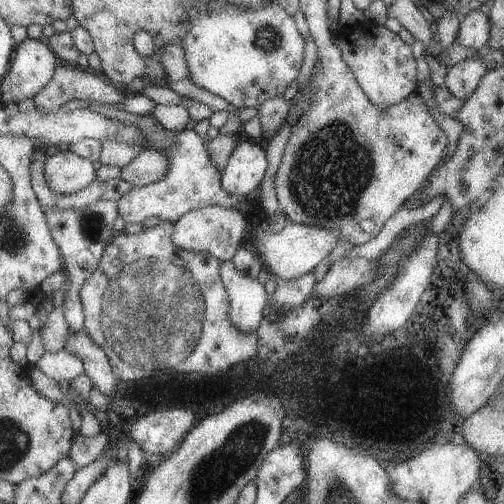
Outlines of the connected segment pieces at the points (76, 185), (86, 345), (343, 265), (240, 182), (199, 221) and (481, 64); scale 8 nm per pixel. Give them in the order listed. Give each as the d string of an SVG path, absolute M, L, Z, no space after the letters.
M60 151L49 156L46 164L46 178L58 194L70 195L88 188L96 182L94 161L84 158L76 152Z
M86 329L82 332L70 330L66 349L85 362L87 374L92 378L95 388L107 395L116 392L121 378L109 354L92 340Z
M342 257L332 263L326 276L313 288L313 295L322 300L332 300L344 296L354 288L360 288L374 278L378 278L380 260L368 260L365 257Z
M239 140L222 171L223 189L234 195L247 196L260 186L266 168L266 152L252 142Z
M218 205L188 211L178 222L175 222L174 226L172 242L178 248L192 252L205 252L218 258L220 262L230 260L234 256L238 244L246 236L246 220L240 214L240 210Z
M476 56L460 60L458 64L448 68L445 77L446 88L456 98L466 100L474 94L474 90L480 84L480 78L487 73L488 69L486 62Z

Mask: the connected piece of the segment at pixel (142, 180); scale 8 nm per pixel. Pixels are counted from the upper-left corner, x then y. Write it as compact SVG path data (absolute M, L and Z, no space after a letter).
M145 147L132 160L132 164L122 169L120 178L127 180L134 187L142 187L162 180L166 176L168 168L170 168L170 162L168 162L166 154Z

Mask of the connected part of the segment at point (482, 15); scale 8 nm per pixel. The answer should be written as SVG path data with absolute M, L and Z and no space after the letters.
M485 7L474 9L462 18L456 42L464 48L471 48L477 51L488 45L490 28L490 20L488 20L488 13L485 11Z

